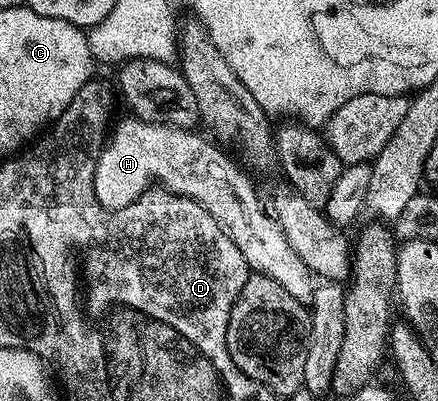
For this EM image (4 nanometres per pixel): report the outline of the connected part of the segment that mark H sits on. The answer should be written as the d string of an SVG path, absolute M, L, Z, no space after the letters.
M128 118L128 121L120 129L111 133L110 139L105 143L104 149L100 151L100 158L96 163L94 172L94 192L96 200L102 207L109 210L125 208L128 204L133 204L143 192L149 191L151 180L161 180L164 184L169 184L169 189L177 193L189 196L194 202L201 206L224 227L224 232L238 250L242 250L242 258L246 258L249 269L253 273L274 278L298 302L306 306L312 303L312 293L314 291L314 274L304 262L300 255L290 246L282 226L272 215L271 211L260 201L260 196L256 193L256 188L252 185L252 180L235 164L228 160L228 156L220 148L215 148L208 140L203 140L199 136L199 131L187 130L185 128L171 128L169 124L151 124L148 120L137 120Z

